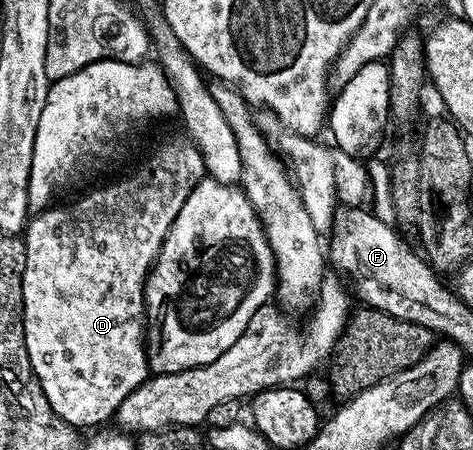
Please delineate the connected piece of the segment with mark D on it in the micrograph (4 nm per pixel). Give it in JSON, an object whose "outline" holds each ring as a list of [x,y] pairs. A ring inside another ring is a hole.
{"outline":[[[191,140],[168,141],[165,145],[160,145],[133,173],[128,173],[125,177],[120,177],[117,181],[112,181],[109,185],[100,185],[97,189],[92,189],[89,193],[81,195],[77,201],[72,201],[69,205],[53,204],[41,213],[35,214],[27,222],[22,234],[24,250],[26,251],[26,267],[22,275],[22,299],[24,300],[24,346],[30,355],[30,367],[34,375],[40,380],[42,391],[50,403],[50,407],[58,416],[72,425],[78,431],[85,431],[91,425],[100,425],[103,421],[111,422],[116,416],[118,407],[130,391],[139,387],[142,380],[140,365],[142,369],[142,338],[146,333],[146,318],[144,316],[144,284],[148,281],[148,272],[156,263],[156,257],[160,254],[162,243],[174,223],[178,219],[178,211],[182,211],[182,203],[194,191],[194,187],[203,177],[204,160],[198,151],[198,147],[192,144]]]}

